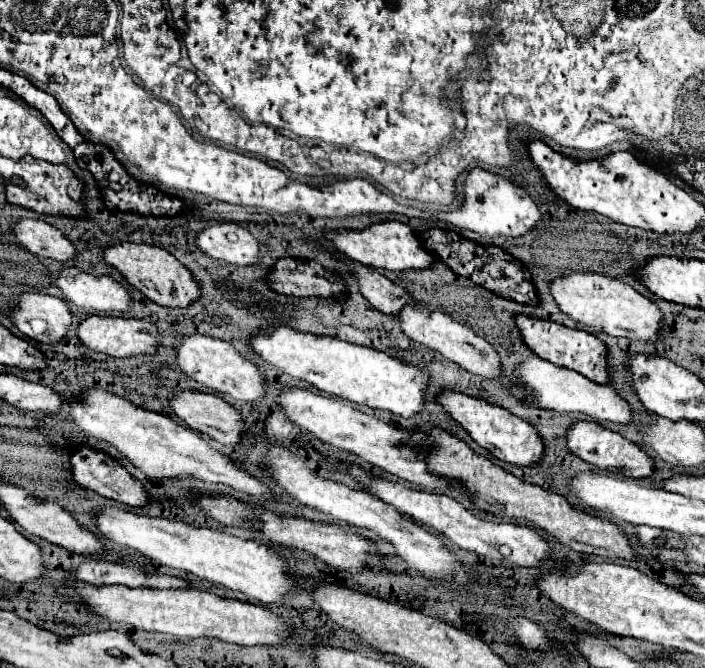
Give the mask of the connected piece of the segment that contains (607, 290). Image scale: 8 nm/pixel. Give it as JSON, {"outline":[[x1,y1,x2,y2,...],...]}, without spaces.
{"outline":[[572,272,550,282,550,296,556,300,558,308,582,322,596,332,606,332,612,336,624,336,632,340,656,340,658,328,662,324,660,308,636,292,630,284,616,280,608,274,598,272]]}

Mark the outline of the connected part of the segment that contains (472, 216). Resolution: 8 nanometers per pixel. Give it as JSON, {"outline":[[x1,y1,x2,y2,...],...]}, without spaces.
{"outline":[[472,168,464,180,462,204,456,210,442,212,442,220,474,230,482,236,522,236,536,226,540,220,540,210,522,186,484,168]]}

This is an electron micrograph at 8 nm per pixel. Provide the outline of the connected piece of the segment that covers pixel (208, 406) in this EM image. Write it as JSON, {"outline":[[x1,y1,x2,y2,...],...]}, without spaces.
{"outline":[[176,390,174,396,168,398,168,404,174,410,174,414,182,420,182,424,186,424,188,428,198,430,202,434,208,434,224,446,240,442,240,434,244,430,242,416,228,402,224,402,220,396,198,392,198,390]]}

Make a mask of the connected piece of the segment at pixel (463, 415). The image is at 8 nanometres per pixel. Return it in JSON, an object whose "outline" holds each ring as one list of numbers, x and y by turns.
{"outline":[[442,390,436,396,436,404,440,404,456,422,460,422,460,426,472,436,472,440,478,446,490,450,498,460,518,464,518,466,530,466,540,460,544,446,542,440,538,438,538,432,522,418,510,414,506,408,488,404,486,400,462,392,454,392,454,390]]}

